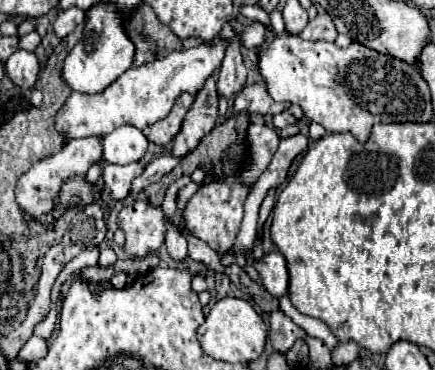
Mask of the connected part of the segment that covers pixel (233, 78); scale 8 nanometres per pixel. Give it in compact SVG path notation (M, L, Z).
M231 23L223 25L219 37L229 39L229 49L227 49L225 59L221 63L221 71L219 71L219 79L217 79L217 91L219 91L219 97L231 99L237 91L243 89L247 69L243 65L241 47L237 45L237 37L235 37L235 31L233 31Z

